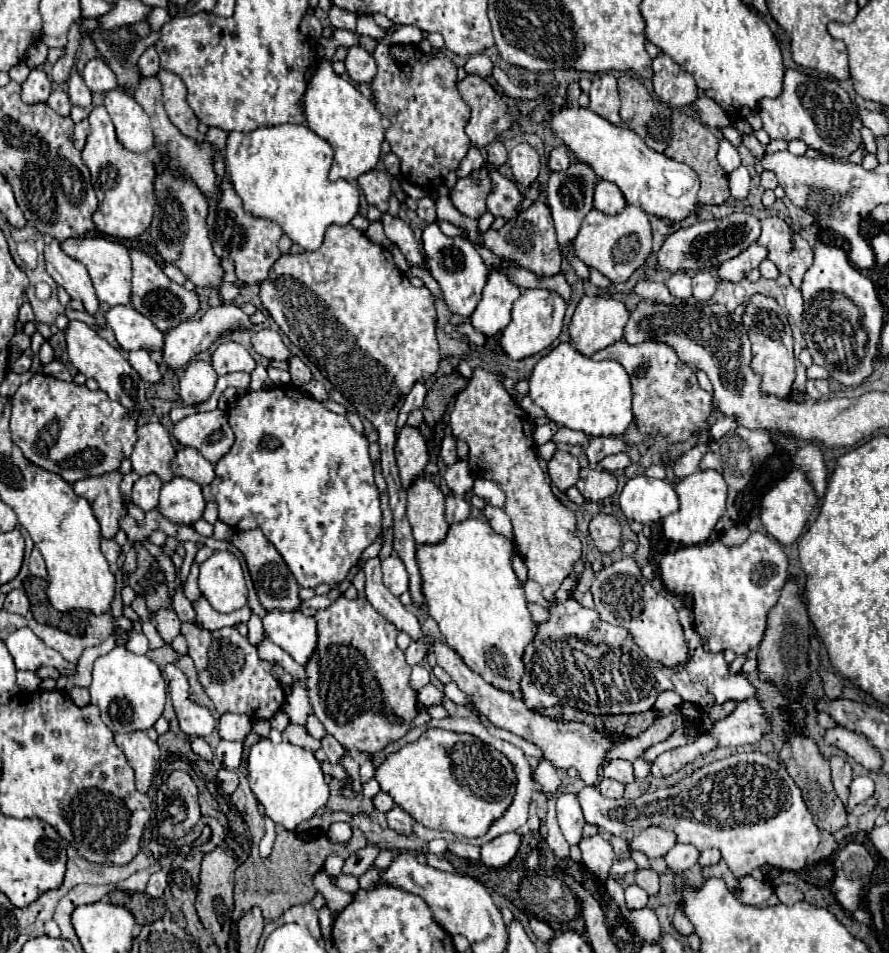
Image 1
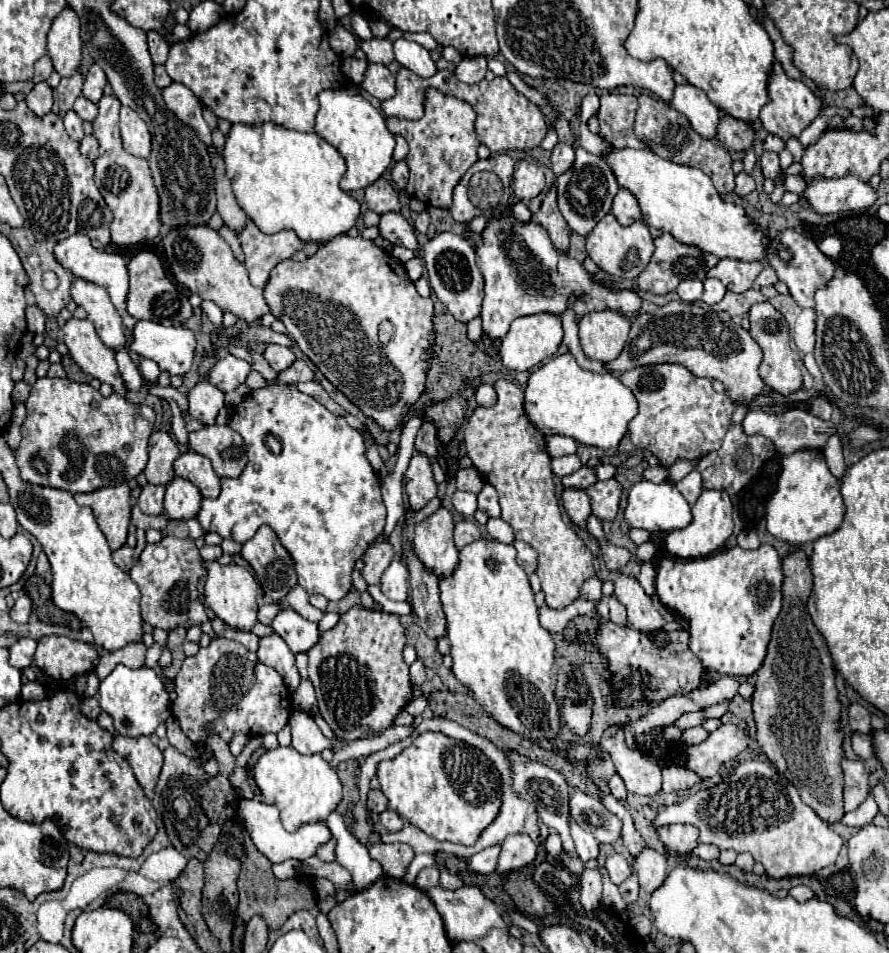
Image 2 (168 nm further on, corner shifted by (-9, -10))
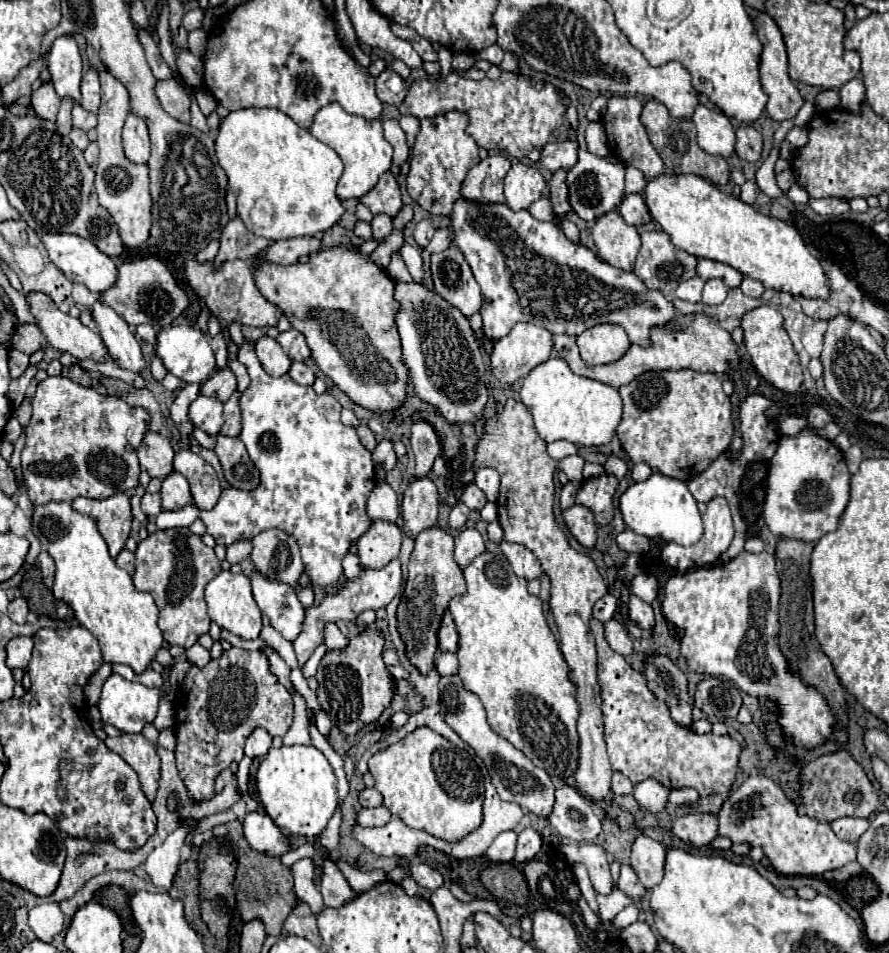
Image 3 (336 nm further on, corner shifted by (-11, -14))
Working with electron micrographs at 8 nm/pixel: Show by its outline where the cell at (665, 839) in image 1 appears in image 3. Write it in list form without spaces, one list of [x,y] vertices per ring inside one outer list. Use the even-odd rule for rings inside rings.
[[[715,813],[683,815],[673,823],[673,833],[695,847],[709,845],[717,837],[717,817]]]

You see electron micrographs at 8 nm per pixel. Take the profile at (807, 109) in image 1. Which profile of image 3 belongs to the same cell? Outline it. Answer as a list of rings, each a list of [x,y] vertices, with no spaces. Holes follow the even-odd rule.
[[[765,11],[755,17],[753,25],[757,29],[757,35],[759,35],[761,43],[763,43],[763,51],[761,51],[761,57],[759,57],[759,75],[763,79],[763,83],[761,83],[763,85],[763,91],[769,97],[769,101],[767,101],[767,113],[775,121],[793,119],[797,115],[797,111],[801,109],[803,99],[799,95],[797,85],[787,75],[787,51],[785,51],[785,43],[783,43],[781,31],[779,31],[777,23]]]

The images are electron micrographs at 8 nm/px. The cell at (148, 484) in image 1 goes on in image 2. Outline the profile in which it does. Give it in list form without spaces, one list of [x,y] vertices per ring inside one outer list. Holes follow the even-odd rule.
[[[145,485],[139,495],[137,507],[145,515],[161,515],[163,513],[163,497],[165,497],[163,485]]]

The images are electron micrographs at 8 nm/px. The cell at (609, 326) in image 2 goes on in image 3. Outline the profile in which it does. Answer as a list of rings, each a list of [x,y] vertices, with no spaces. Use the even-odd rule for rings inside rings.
[[[595,325],[577,337],[581,359],[589,365],[615,363],[631,347],[629,337],[619,325]]]

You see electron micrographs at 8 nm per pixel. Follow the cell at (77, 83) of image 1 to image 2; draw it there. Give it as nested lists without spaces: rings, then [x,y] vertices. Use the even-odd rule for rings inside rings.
[[[83,95],[77,97],[73,109],[75,109],[75,113],[77,113],[83,121],[93,121],[93,119],[97,117],[97,111],[99,111],[99,107],[97,107],[95,103],[91,103],[89,99],[85,99]]]

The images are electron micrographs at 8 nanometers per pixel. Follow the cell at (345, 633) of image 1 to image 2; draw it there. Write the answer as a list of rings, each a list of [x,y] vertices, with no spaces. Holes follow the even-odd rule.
[[[365,607],[349,609],[347,613],[341,615],[339,623],[333,629],[321,633],[319,643],[307,653],[309,679],[315,687],[321,717],[329,723],[337,739],[341,741],[373,739],[381,735],[385,729],[393,727],[399,713],[405,711],[413,695],[413,687],[409,681],[409,665],[403,661],[405,643],[407,643],[407,631],[397,615]]]

